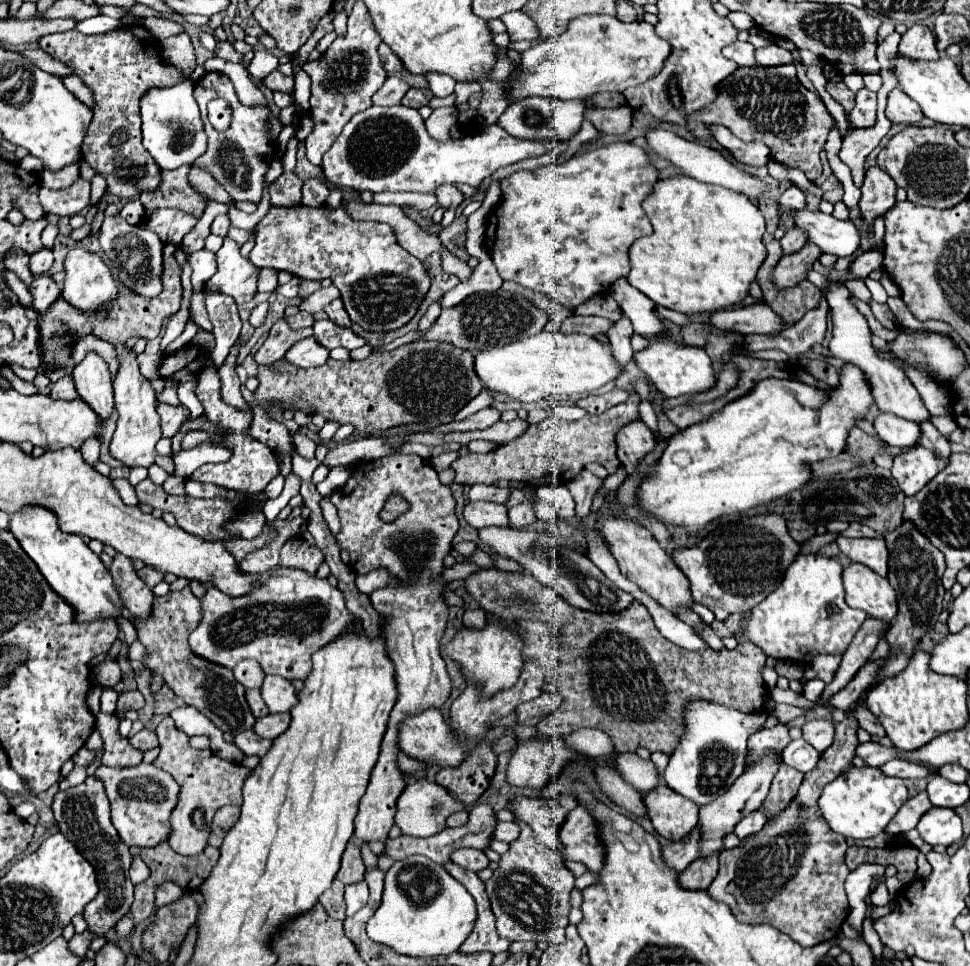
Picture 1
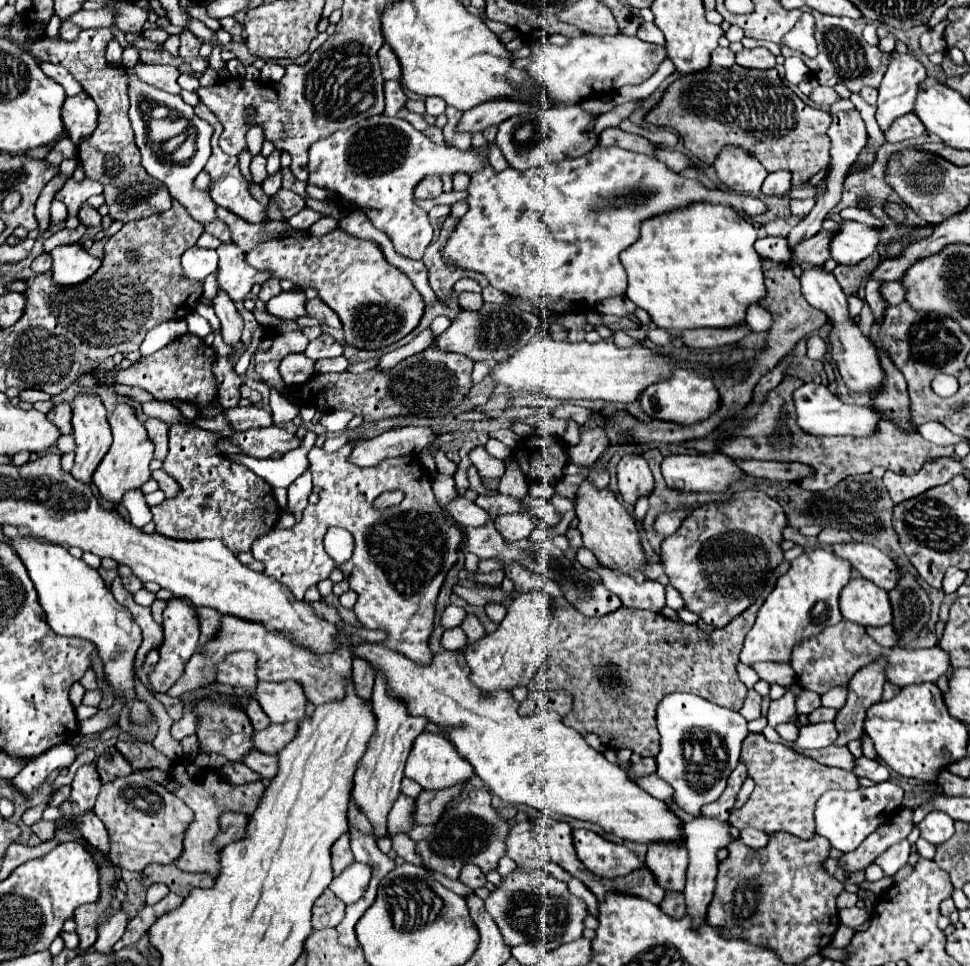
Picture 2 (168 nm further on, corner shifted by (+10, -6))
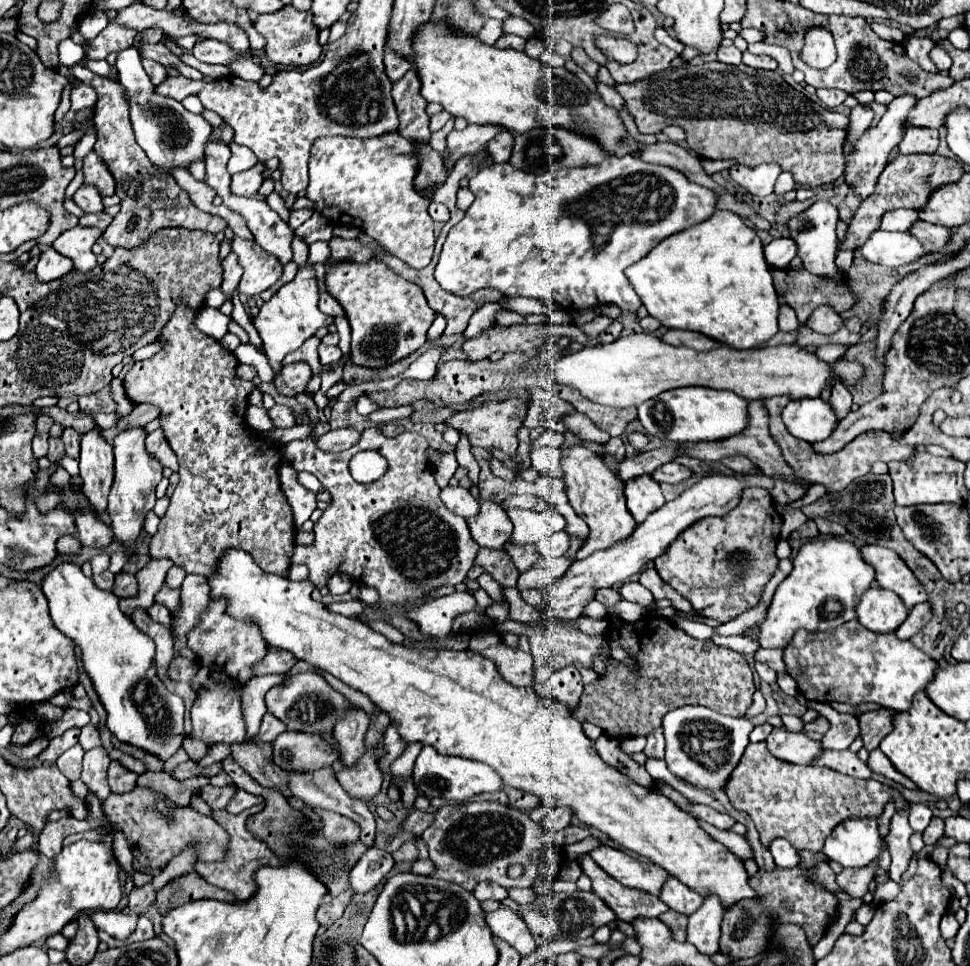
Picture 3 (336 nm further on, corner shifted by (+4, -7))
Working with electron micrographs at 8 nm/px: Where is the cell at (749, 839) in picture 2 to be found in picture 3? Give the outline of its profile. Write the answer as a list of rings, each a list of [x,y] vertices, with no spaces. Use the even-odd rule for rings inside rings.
[[[773,839],[769,845],[769,851],[771,851],[775,863],[781,867],[793,867],[799,863],[797,849],[787,839]]]

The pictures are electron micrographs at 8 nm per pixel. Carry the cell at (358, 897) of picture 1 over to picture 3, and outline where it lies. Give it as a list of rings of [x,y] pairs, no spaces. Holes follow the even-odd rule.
[[[371,847],[363,853],[363,857],[355,863],[349,873],[349,887],[355,893],[367,893],[375,889],[393,869],[393,857],[385,849]]]

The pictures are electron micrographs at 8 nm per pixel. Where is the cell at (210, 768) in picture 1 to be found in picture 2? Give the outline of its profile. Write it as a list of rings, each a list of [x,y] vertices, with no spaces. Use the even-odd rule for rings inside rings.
[[[177,762],[173,766],[173,776],[177,776],[179,780],[179,788],[175,792],[175,796],[179,796],[185,804],[191,806],[193,814],[195,814],[195,822],[193,826],[189,826],[189,832],[185,832],[185,854],[181,856],[181,862],[175,862],[183,872],[209,872],[213,878],[219,876],[221,866],[219,866],[219,852],[221,848],[217,848],[213,844],[215,836],[219,834],[219,816],[223,812],[243,812],[243,814],[253,814],[263,792],[265,786],[261,782],[251,782],[251,784],[243,784],[243,786],[233,786],[225,780],[219,780],[219,774],[213,770],[205,770],[205,768],[197,768],[193,762],[185,764],[185,762]]]

